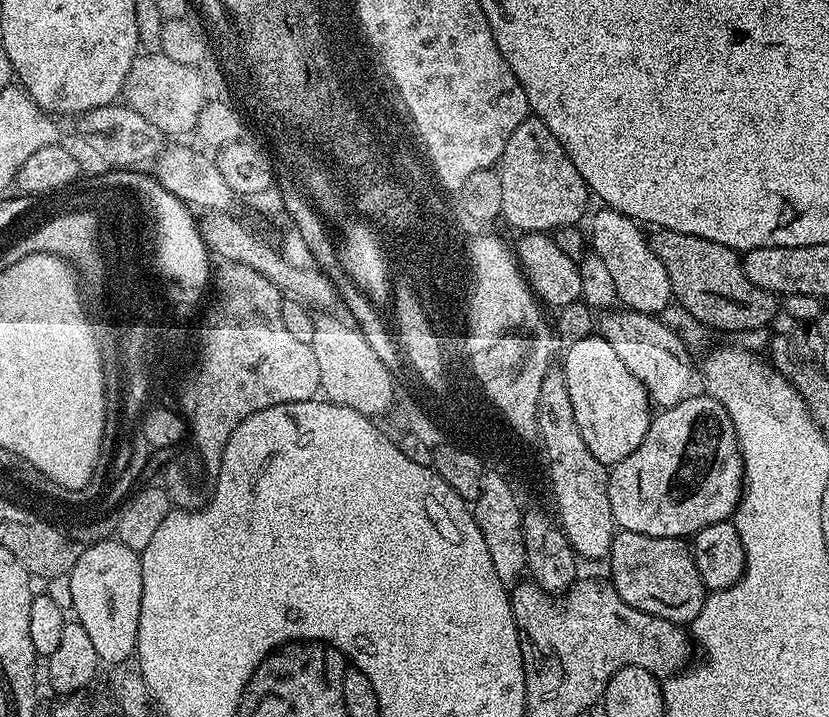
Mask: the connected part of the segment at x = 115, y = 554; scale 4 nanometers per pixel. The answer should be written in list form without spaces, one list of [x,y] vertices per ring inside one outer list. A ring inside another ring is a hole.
[[[115,538],[102,541],[97,549],[82,554],[82,559],[74,566],[74,574],[70,578],[70,594],[74,594],[71,611],[76,612],[75,623],[86,630],[94,650],[98,650],[98,658],[105,665],[120,664],[123,660],[132,660],[138,638],[138,618],[142,610],[142,566],[140,553],[130,550],[122,541]]]

